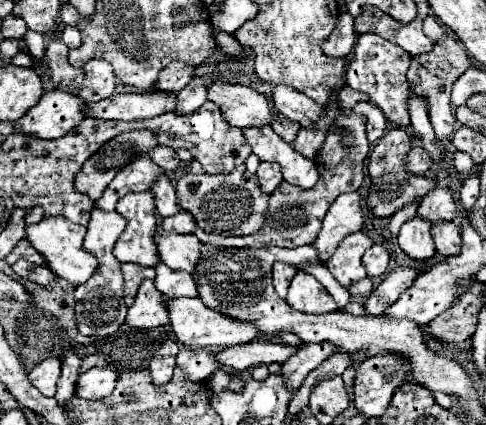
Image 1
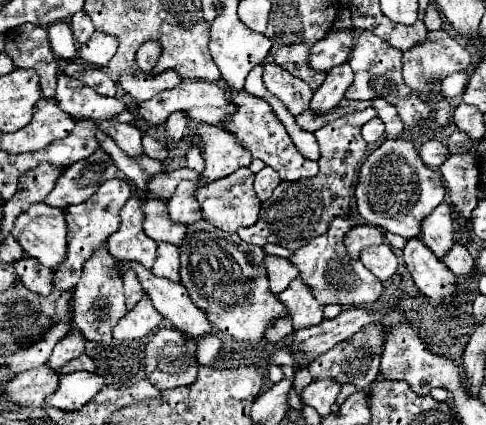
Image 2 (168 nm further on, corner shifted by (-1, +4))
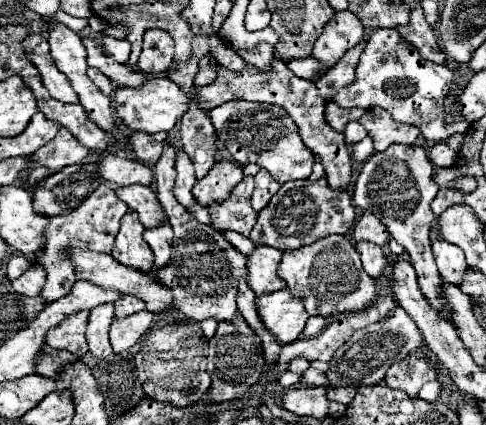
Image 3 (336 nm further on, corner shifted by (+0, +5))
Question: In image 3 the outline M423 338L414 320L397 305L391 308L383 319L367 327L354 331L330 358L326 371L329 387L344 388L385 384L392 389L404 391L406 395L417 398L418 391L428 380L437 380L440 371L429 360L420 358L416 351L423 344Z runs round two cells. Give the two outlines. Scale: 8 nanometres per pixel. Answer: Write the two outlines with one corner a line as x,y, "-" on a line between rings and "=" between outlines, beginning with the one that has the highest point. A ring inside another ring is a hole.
397,305
391,308
383,319
367,327
354,331
330,358
330,367
326,371
329,387
344,388
371,386
384,383
385,373
390,365
405,356
416,353
423,344
423,338
414,320
=
416,353
397,361
385,373
384,384
392,389
404,391
406,395
417,398
418,391
428,380
437,380
440,371
429,360
420,358

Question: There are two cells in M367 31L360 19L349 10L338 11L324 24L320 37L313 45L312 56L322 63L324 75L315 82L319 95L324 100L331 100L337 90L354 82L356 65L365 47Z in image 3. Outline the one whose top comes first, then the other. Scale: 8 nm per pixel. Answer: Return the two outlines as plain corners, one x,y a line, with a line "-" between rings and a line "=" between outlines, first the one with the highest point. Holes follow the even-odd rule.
349,10
338,11
324,24
311,54
322,63
323,71
327,71
338,63
344,52
366,39
366,35
367,31
356,15
=
362,39
358,45
344,52
338,63
331,69
324,71
324,75
317,79
315,85
321,98
331,100
337,90
354,82
356,65
365,47
365,40

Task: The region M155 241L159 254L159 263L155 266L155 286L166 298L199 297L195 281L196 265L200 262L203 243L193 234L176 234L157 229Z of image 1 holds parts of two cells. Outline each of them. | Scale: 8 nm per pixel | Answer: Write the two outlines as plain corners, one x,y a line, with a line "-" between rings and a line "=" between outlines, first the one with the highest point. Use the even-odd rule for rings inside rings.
159,228
155,232
155,241
161,263
171,270
195,275
203,243
193,233
176,234
=
161,262
156,263
155,272
155,286
166,298
199,297
195,277
188,272
171,270

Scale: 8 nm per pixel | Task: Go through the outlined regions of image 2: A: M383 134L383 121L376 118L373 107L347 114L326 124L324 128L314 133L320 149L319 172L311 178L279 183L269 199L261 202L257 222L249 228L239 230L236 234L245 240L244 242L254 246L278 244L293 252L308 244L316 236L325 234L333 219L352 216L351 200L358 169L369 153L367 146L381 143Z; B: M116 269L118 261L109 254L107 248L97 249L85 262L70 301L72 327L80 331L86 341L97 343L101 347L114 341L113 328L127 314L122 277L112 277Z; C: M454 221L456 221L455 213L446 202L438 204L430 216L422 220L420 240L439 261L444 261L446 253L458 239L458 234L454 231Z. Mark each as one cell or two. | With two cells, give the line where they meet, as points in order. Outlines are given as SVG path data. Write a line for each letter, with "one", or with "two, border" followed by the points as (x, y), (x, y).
A: two, border (375, 118), (372, 117), (361, 128), (362, 137), (368, 144)
B: one
C: one

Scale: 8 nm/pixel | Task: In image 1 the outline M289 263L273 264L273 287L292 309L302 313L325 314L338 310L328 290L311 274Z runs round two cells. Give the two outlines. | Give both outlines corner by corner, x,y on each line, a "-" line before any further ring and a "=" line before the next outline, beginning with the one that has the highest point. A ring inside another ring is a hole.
276,262
273,264
273,287
272,290
277,293
277,296
286,298
290,281
299,271
297,266
289,265
289,263
=
302,270
290,281
285,299
292,309
302,313
325,314
338,310
328,290
314,276

